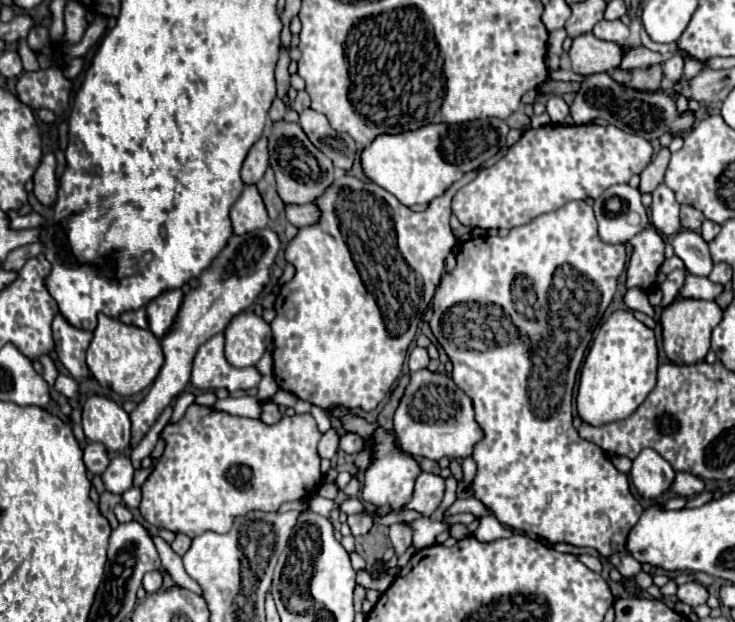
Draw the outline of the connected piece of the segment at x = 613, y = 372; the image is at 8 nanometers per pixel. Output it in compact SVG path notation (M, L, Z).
M617 310L599 328L581 368L577 414L591 426L631 416L657 382L657 342L651 328L635 320L633 312Z

